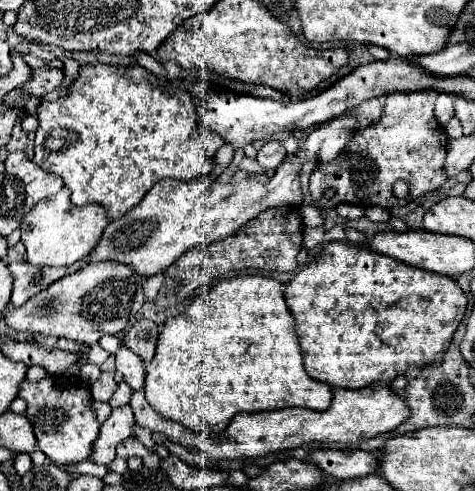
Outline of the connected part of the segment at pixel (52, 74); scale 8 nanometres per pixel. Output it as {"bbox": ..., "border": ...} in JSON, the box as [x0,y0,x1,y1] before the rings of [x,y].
{"bbox":[21,68,63,96],"border":[[[37,68],[31,70],[31,78],[21,86],[29,96],[43,96],[47,92],[53,92],[63,80],[63,70],[59,68]]]}

